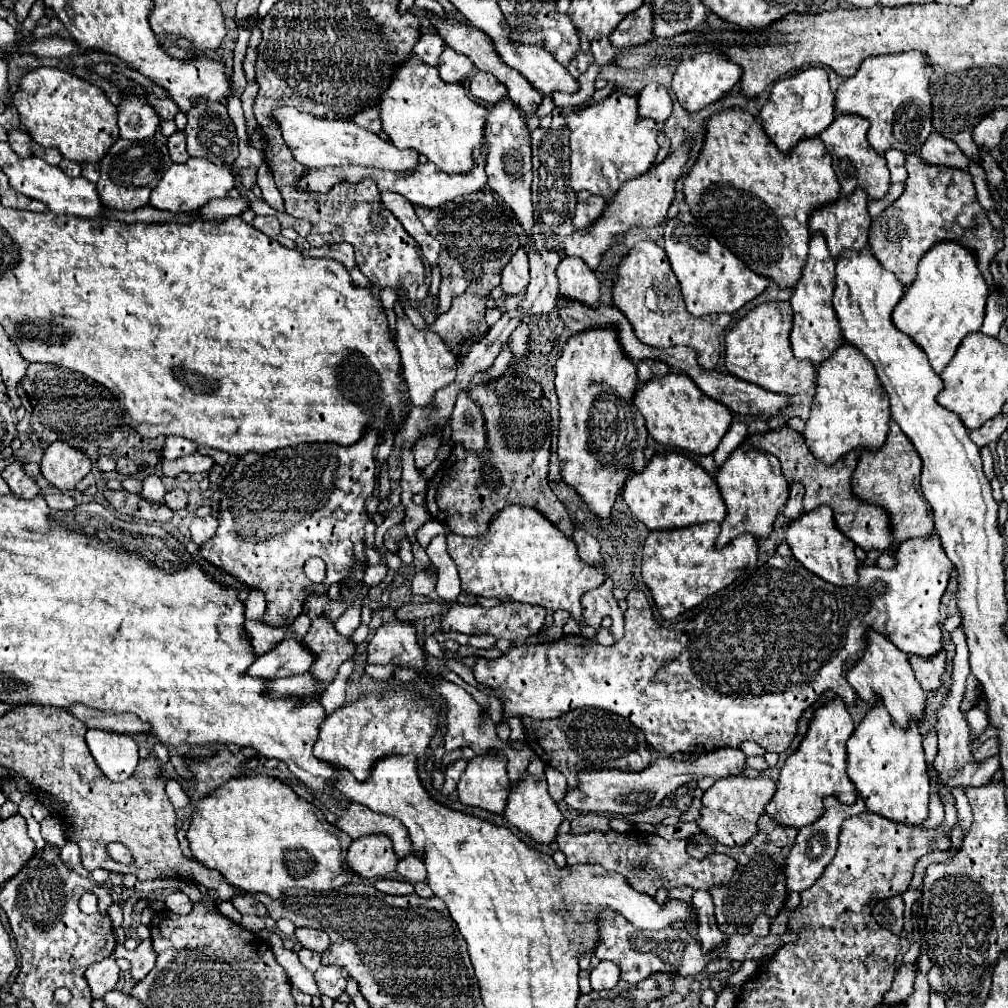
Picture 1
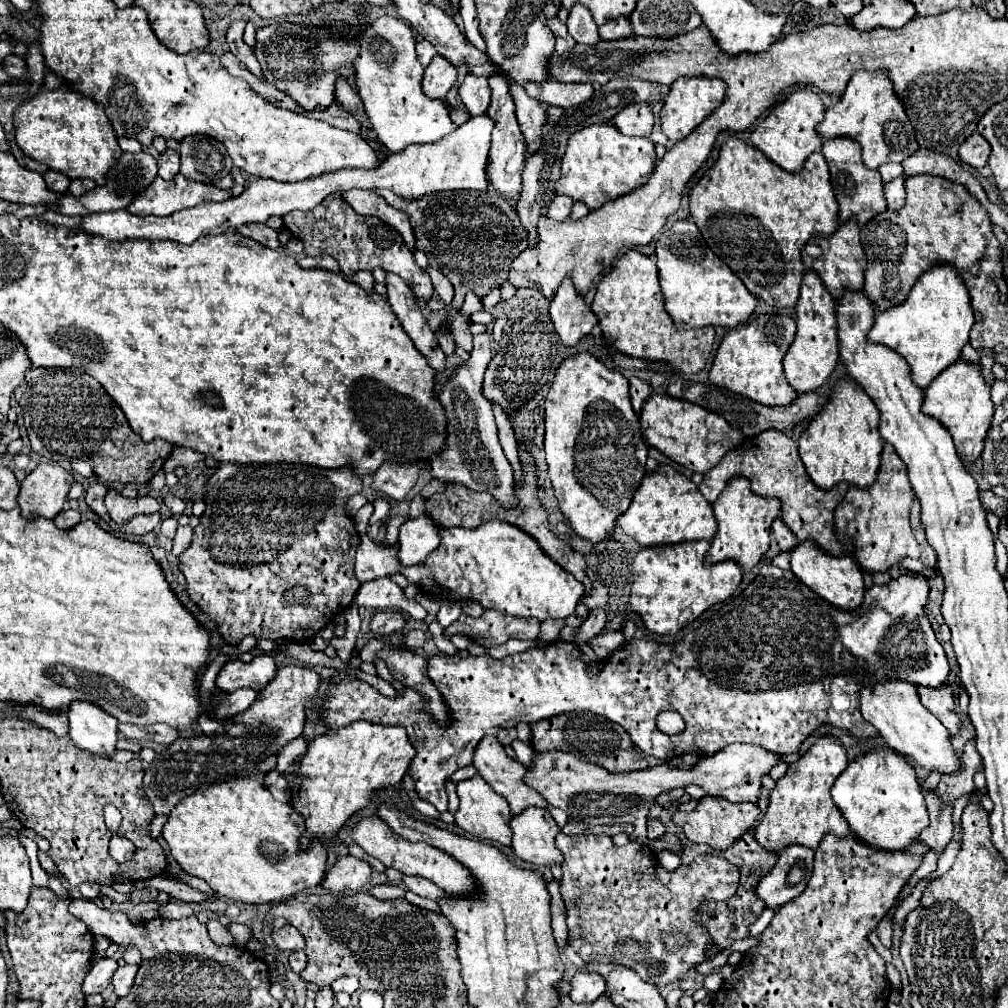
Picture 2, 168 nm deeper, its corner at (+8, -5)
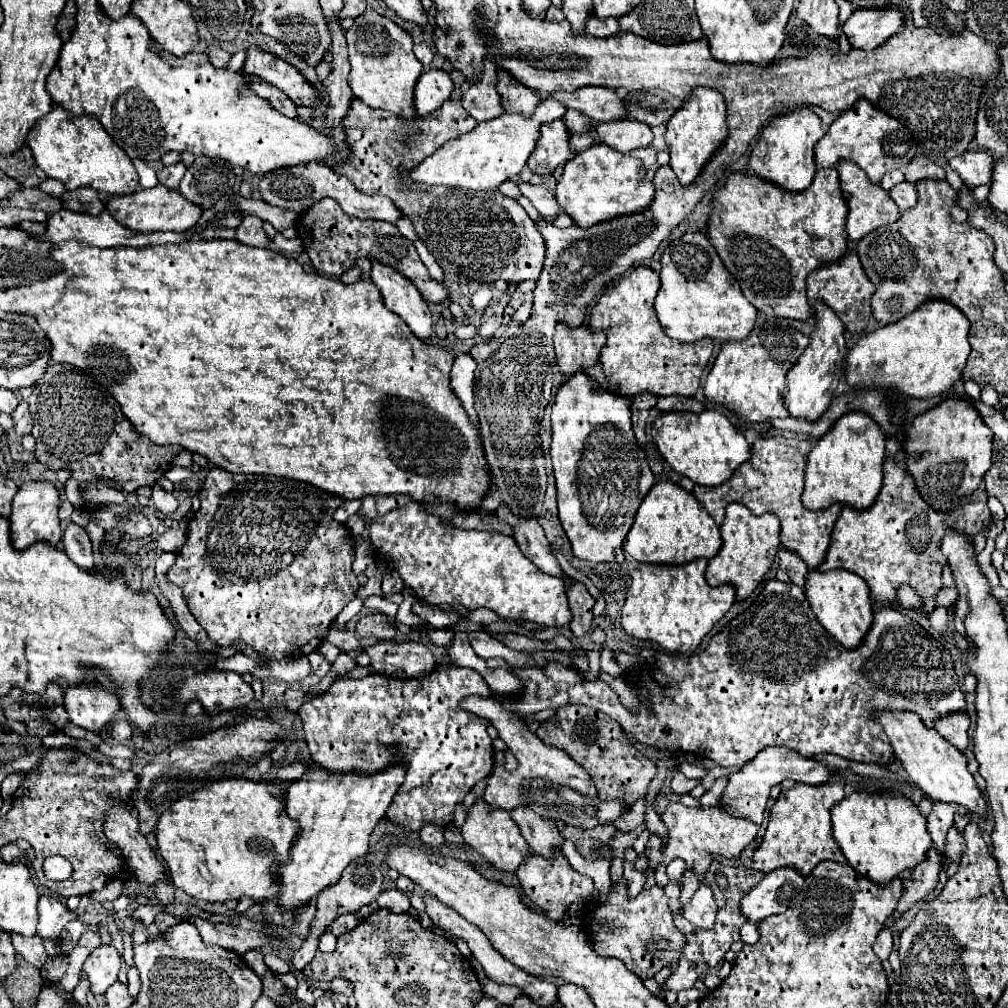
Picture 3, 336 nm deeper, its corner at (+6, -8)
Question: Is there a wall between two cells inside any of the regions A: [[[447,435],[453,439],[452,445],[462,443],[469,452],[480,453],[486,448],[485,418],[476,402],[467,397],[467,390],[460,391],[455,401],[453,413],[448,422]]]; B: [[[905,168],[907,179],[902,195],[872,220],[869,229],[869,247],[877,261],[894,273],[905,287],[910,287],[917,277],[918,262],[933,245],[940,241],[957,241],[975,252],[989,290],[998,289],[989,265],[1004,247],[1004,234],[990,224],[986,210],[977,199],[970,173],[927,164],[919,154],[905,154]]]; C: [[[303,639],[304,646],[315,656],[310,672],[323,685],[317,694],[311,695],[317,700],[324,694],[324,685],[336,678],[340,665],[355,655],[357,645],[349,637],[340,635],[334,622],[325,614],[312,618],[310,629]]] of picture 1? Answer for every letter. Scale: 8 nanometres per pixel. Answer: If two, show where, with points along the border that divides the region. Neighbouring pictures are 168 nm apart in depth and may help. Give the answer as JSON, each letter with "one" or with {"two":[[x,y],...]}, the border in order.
{"A":"one","B":"one","C":"one"}

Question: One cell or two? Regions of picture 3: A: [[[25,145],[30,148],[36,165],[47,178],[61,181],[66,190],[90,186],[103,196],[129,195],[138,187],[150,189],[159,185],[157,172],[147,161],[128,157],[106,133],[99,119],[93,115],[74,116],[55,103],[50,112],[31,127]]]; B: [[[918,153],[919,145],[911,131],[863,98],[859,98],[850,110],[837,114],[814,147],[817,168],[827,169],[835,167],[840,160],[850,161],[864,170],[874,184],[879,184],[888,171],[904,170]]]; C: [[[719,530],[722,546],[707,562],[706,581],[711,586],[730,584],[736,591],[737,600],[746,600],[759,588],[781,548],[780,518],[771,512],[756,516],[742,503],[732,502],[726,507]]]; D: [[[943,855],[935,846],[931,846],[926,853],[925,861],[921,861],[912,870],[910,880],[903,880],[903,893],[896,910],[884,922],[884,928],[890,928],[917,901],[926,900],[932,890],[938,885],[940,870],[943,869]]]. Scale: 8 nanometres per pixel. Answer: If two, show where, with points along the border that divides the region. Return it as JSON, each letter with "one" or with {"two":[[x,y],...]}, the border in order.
{"A":{"two":[[131,158],[138,177],[139,186]]},"B":"one","C":"one","D":"one"}

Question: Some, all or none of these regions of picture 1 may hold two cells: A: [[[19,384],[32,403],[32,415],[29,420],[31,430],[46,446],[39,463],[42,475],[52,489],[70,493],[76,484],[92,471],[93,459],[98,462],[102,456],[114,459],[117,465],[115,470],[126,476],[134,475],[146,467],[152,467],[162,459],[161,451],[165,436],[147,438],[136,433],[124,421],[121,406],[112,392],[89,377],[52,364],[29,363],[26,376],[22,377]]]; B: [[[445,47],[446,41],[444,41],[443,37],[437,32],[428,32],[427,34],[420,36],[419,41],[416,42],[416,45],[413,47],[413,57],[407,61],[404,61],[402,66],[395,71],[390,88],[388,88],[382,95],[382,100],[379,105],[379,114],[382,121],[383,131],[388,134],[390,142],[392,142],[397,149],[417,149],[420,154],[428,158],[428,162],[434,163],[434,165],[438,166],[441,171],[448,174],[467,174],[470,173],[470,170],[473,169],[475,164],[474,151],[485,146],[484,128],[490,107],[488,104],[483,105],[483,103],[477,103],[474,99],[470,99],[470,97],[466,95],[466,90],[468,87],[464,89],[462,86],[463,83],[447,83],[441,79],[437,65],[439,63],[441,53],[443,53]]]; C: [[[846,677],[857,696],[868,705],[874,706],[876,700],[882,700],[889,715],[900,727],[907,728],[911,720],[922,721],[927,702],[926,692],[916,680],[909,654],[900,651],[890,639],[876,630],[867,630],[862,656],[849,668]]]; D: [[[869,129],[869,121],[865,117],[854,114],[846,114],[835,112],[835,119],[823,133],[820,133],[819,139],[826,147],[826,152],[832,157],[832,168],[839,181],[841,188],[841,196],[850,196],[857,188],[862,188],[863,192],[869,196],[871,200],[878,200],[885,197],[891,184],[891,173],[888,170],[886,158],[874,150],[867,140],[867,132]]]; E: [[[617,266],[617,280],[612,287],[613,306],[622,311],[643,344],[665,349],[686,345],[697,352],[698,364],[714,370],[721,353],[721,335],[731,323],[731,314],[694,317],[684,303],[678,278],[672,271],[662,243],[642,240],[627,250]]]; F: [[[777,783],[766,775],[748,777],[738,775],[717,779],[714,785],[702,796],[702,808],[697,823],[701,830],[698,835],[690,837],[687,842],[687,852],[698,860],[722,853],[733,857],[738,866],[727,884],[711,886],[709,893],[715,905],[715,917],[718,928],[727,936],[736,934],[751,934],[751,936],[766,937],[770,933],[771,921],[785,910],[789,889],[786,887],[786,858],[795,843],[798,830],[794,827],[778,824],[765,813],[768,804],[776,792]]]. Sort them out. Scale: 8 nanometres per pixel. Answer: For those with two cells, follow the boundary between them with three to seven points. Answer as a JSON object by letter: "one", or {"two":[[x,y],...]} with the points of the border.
{"A":{"two":[[45,445],[54,440],[62,440],[71,446],[80,448],[92,459]]},"B":{"two":[[413,54],[431,66],[436,67]]},"C":"one","D":"one","E":"one","F":{"two":[[764,811],[757,819],[755,833],[740,846],[721,844],[713,836],[701,832]]}}

